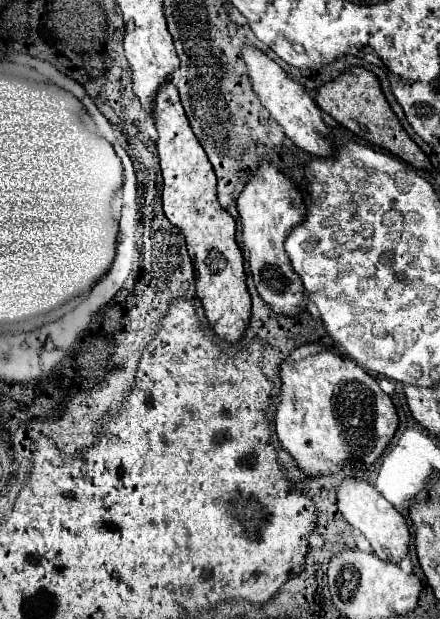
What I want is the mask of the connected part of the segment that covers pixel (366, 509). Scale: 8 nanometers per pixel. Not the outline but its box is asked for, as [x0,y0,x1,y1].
[337,478,411,564]

